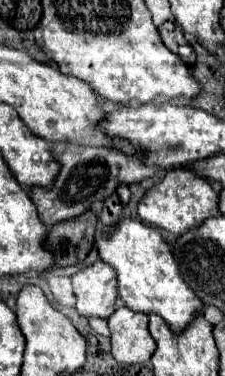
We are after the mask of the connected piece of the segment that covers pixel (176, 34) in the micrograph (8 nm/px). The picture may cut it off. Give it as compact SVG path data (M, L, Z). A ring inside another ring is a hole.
M167 20L165 24L161 24L161 26L159 26L159 34L161 34L161 38L163 38L163 44L165 44L171 52L175 52L175 54L177 54L179 46L187 44L181 28L179 28L173 20Z

